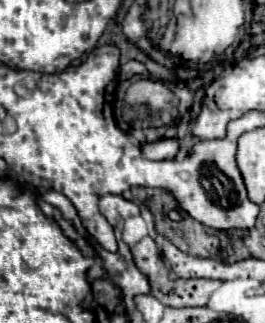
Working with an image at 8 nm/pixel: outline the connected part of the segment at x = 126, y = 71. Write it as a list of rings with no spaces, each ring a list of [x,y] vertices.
[[[130,60],[130,62],[126,62],[126,64],[120,66],[120,80],[128,80],[128,78],[140,76],[140,74],[144,74],[144,72],[146,72],[146,68],[144,68],[142,62]]]

